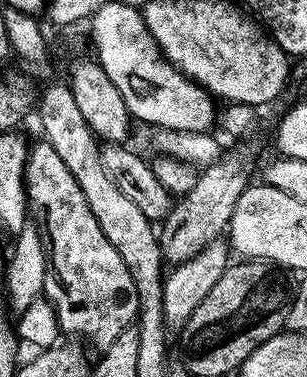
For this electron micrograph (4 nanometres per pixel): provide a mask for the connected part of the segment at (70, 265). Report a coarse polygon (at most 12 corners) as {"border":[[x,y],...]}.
{"border":[[44,138],[24,187],[61,331],[103,350],[138,291]]}

